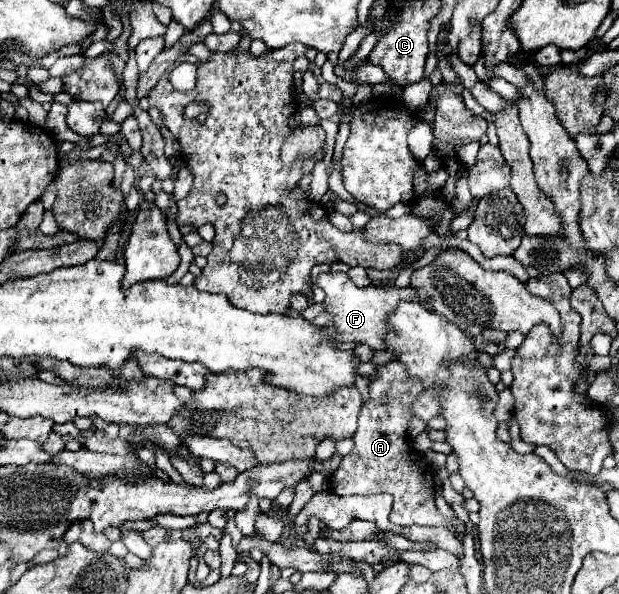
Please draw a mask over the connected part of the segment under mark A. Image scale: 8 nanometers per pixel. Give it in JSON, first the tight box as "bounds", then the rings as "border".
{"bounds":[330,360,450,526],"border":[[[392,360],[392,364],[380,366],[376,374],[368,378],[370,400],[364,404],[358,430],[352,436],[354,450],[358,458],[342,458],[340,468],[330,476],[330,484],[334,484],[334,494],[352,496],[352,494],[380,494],[388,492],[394,496],[394,508],[390,514],[390,522],[396,526],[412,526],[412,524],[450,524],[440,516],[434,504],[434,476],[424,462],[422,454],[416,452],[406,436],[408,422],[412,418],[410,408],[416,402],[416,394],[422,392],[422,384],[418,380],[410,380],[404,364]]]}

